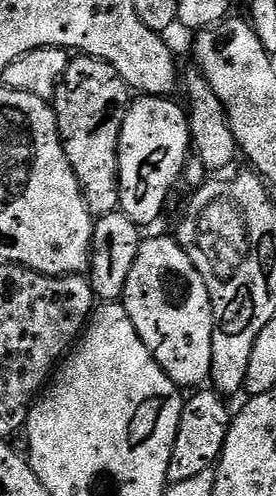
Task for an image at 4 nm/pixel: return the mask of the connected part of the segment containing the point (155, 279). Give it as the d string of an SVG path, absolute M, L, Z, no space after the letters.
M176 236L149 237L141 242L135 255L135 263L131 263L131 275L127 275L123 304L139 339L151 351L155 363L179 387L193 385L201 387L209 381L211 371L211 339L213 338L213 308L211 295L207 291L207 283L203 283L203 275L195 271L195 263L191 263L191 255L183 251Z

